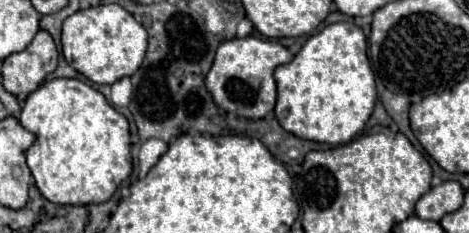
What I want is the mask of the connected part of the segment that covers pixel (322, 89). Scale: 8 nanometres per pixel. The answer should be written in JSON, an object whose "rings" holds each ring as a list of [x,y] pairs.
{"rings":[[[351,22],[331,24],[313,34],[289,64],[275,68],[275,82],[275,118],[281,128],[323,144],[351,142],[369,120],[377,98],[365,34]]]}

